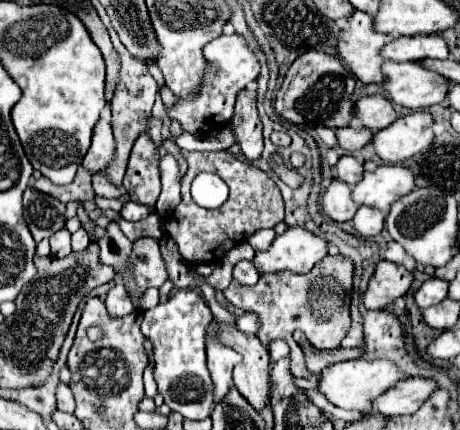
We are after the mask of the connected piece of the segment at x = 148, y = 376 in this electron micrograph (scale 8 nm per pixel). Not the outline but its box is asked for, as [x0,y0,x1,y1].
[143,365,157,398]

